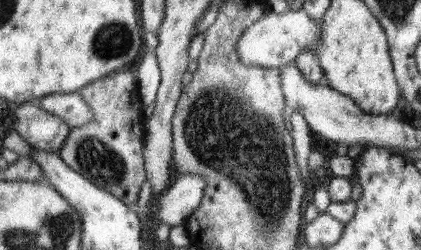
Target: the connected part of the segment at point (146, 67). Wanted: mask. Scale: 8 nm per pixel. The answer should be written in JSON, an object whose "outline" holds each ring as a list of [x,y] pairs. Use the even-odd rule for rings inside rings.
{"outline":[[[147,50],[137,66],[137,94],[145,108],[145,118],[151,116],[155,106],[155,94],[159,88],[159,68],[157,68],[157,54]]]}

